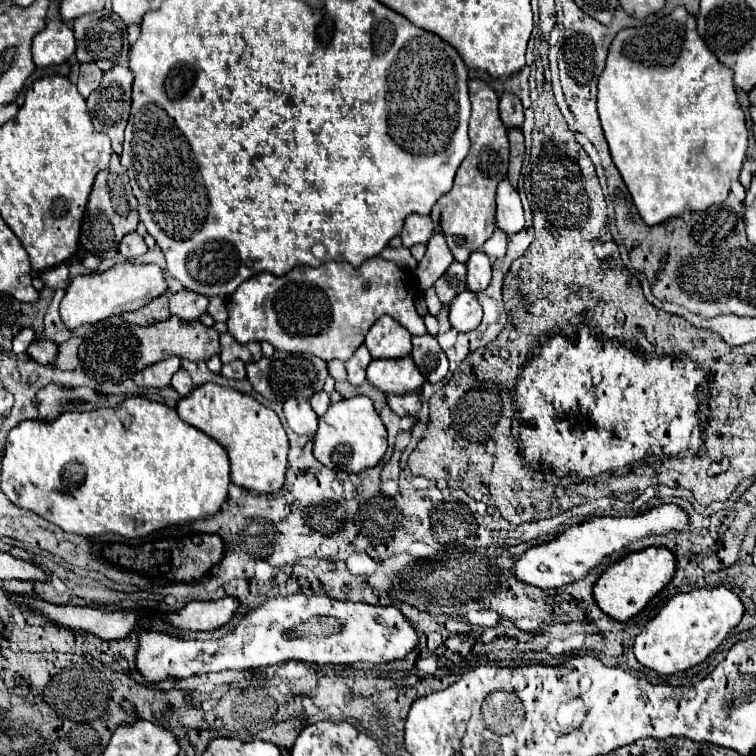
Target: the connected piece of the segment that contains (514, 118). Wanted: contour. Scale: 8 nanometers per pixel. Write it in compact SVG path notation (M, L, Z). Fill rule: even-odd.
M512 94L500 96L500 120L506 128L520 128L524 122L522 102Z

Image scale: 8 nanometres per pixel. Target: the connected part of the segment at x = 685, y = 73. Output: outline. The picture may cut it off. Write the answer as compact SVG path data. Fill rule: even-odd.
M684 6L668 14L668 20L618 32L606 68L598 78L598 114L612 160L644 224L654 226L682 216L686 210L702 212L728 198L730 184L738 180L746 158L744 112L736 98L730 68L718 64L718 58L706 48L696 32L696 18Z

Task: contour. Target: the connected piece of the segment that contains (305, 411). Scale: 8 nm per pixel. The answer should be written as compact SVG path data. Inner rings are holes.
M286 400L284 416L288 426L300 436L308 434L308 428L318 428L318 416L310 408L308 400Z

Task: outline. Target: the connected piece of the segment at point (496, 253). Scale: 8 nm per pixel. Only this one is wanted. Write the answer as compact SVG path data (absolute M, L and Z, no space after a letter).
M494 230L494 234L484 242L482 246L482 252L490 258L490 260L498 260L506 254L506 242L508 242L508 236L504 232L498 232Z

